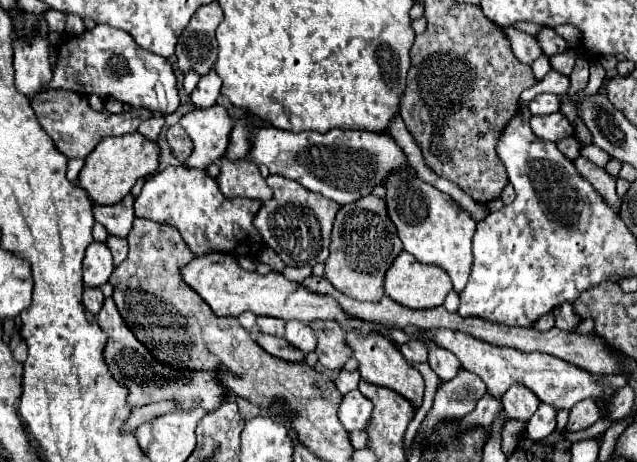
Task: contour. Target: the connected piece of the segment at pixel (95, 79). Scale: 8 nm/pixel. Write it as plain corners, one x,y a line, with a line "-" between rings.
97,24
93,30
87,30
83,38
81,36
71,38
61,44
59,62
57,62
57,68
53,70
53,80
49,82
49,88
65,88
79,94
97,94
101,98
115,98
123,104
131,104
135,108
139,106
149,108
161,114
175,112
179,106
179,94
177,94
177,80
175,80
171,64
153,52
151,52
151,64
147,64
145,60
147,60
145,50
141,50
127,32
105,26
105,24

